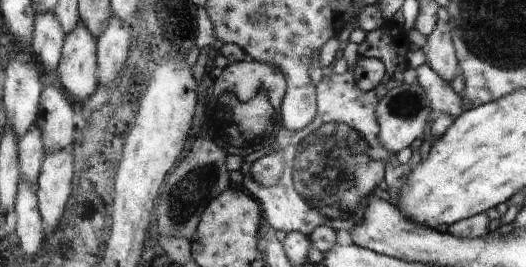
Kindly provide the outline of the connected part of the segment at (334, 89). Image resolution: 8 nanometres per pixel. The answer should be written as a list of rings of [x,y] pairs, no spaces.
[[[386,21],[380,28],[366,33],[359,44],[357,60],[378,58],[388,72],[373,91],[363,91],[356,86],[354,65],[343,74],[323,76],[318,84],[318,112],[313,122],[301,131],[282,127],[276,135],[274,150],[282,148],[286,160],[280,184],[272,188],[259,187],[250,176],[246,176],[254,156],[250,154],[246,160],[243,159],[239,168],[244,178],[241,183],[250,196],[262,203],[272,232],[298,231],[309,237],[315,228],[322,225],[335,231],[349,232],[364,222],[370,195],[378,196],[400,209],[400,190],[411,169],[408,164],[398,161],[397,154],[389,153],[380,144],[376,106],[389,89],[403,83],[411,50],[408,34],[409,31],[400,23]]]

